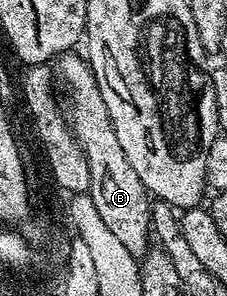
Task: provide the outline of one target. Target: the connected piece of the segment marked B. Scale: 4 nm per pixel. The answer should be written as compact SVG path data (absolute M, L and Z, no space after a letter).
M68 53L59 56L53 63L53 79L58 90L67 94L65 114L70 122L71 131L79 142L79 147L89 161L91 174L90 197L93 205L97 205L97 213L105 220L105 225L136 257L147 254L153 239L151 226L151 205L145 185L141 185L141 177L137 177L133 165L129 165L129 157L125 157L125 149L121 149L117 141L117 132L113 129L113 121L109 121L109 109L105 109L105 97L101 97L101 89L97 85L95 75L91 72L91 64L82 54Z

